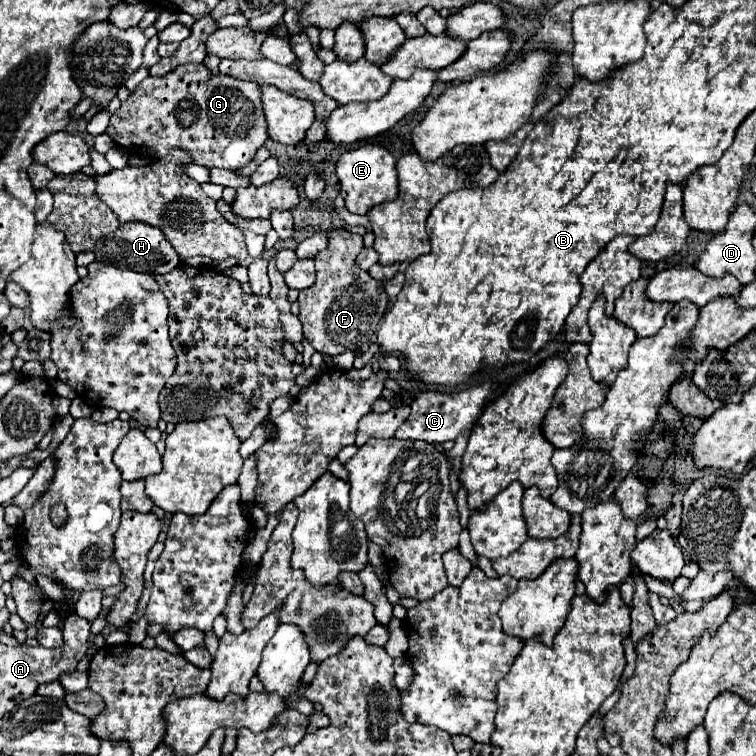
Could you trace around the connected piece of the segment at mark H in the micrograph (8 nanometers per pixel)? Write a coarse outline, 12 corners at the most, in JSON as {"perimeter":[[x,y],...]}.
{"perimeter":[[120,224],[98,262],[168,274],[182,262],[160,228]]}

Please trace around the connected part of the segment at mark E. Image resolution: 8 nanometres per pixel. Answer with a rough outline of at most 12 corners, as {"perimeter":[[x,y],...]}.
{"perimeter":[[362,144],[336,164],[348,212],[398,196],[396,160]]}

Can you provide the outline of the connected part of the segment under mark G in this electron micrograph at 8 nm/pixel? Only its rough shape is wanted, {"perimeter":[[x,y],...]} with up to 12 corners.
{"perimeter":[[200,62],[112,114],[122,150],[240,170],[268,140],[260,86]]}

